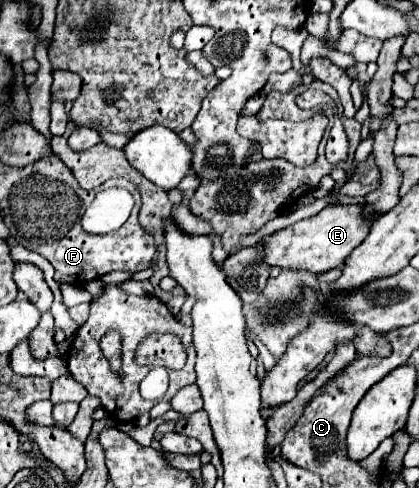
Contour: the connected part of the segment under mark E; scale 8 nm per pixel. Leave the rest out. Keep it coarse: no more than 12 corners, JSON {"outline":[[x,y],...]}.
{"outline":[[327,206],[263,238],[261,260],[321,274],[341,268],[371,224]]}

